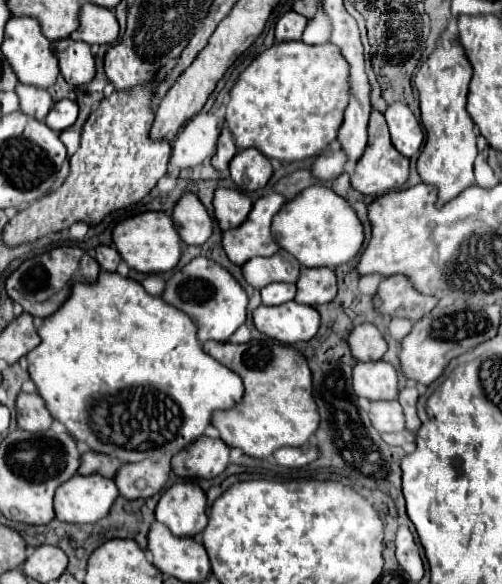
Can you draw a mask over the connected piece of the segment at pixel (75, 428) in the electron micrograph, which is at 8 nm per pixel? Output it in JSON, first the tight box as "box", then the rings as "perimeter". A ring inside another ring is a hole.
{"box":[27,270,243,462],"perimeter":[[[101,270],[99,278],[95,282],[75,282],[67,302],[55,314],[47,316],[43,320],[43,324],[39,326],[39,336],[41,336],[41,344],[27,354],[27,362],[29,362],[29,376],[37,386],[37,394],[45,400],[49,414],[55,420],[59,420],[75,440],[81,440],[91,450],[109,454],[121,462],[141,462],[145,458],[159,458],[161,454],[167,454],[167,452],[177,454],[189,442],[193,442],[193,438],[203,436],[205,428],[209,426],[209,418],[211,418],[213,410],[233,408],[233,404],[237,404],[243,396],[241,378],[235,372],[231,372],[229,368],[225,368],[223,364],[219,364],[215,358],[211,358],[209,354],[203,352],[203,348],[197,340],[197,326],[185,312],[177,310],[175,306],[169,306],[167,302],[163,302],[161,296],[147,294],[139,282],[135,282],[131,278],[123,278],[117,272]]]}

